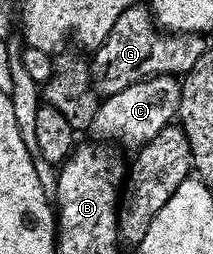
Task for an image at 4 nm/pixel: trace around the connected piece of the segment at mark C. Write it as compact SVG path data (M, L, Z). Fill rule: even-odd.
M157 74L154 78L145 78L141 82L131 84L123 88L123 92L115 92L108 95L98 105L95 112L95 120L89 125L88 133L94 134L94 139L105 140L101 138L114 138L117 142L122 142L125 146L140 148L150 142L164 126L170 125L177 118L177 109L181 103L181 84L172 74Z

